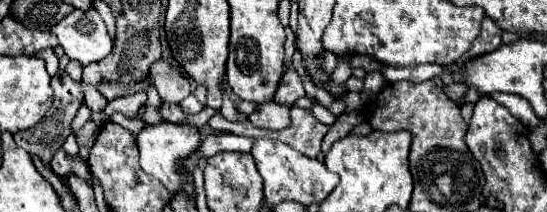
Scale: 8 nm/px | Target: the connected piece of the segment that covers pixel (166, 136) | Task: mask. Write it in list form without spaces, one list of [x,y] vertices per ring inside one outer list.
[[[162,121],[158,125],[146,125],[136,137],[138,137],[138,149],[140,149],[140,165],[146,173],[160,179],[162,185],[172,195],[178,193],[178,191],[194,193],[192,177],[184,177],[178,169],[178,163],[180,163],[182,157],[190,155],[190,151],[194,151],[198,147],[198,143],[200,143],[200,129],[198,127],[176,125],[176,123],[170,123],[170,121]]]

